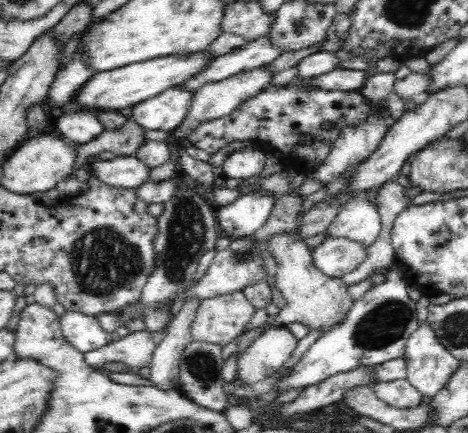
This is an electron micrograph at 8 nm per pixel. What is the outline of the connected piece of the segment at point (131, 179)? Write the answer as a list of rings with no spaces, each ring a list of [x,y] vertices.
[[[135,155],[120,156],[104,160],[92,159],[89,163],[100,182],[118,189],[134,189],[148,180],[150,170]]]

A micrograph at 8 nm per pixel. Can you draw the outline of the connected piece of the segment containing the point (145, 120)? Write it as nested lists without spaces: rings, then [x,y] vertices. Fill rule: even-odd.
[[[170,87],[129,109],[132,120],[149,133],[170,132],[185,120],[194,92]]]

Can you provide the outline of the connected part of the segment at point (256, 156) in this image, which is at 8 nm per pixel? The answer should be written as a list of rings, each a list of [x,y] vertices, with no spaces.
[[[244,147],[231,152],[224,160],[222,170],[227,178],[246,180],[258,177],[264,170],[265,152],[256,147]]]

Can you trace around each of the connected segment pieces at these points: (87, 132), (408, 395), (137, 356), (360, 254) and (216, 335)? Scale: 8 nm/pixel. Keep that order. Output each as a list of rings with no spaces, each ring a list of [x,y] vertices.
[[[83,109],[63,114],[58,118],[54,128],[58,130],[57,134],[80,146],[88,144],[105,130],[94,112]]]
[[[405,378],[392,383],[376,383],[375,395],[394,408],[420,406],[421,394]]]
[[[146,331],[129,332],[116,341],[110,340],[106,346],[83,354],[86,364],[94,370],[102,371],[106,362],[124,362],[132,369],[149,366],[156,344]]]
[[[326,239],[312,250],[312,264],[330,278],[342,278],[368,258],[368,247],[348,239]]]
[[[243,291],[202,299],[190,327],[192,340],[220,345],[220,348],[229,342],[238,342],[246,334],[246,326],[250,326],[254,313]]]

